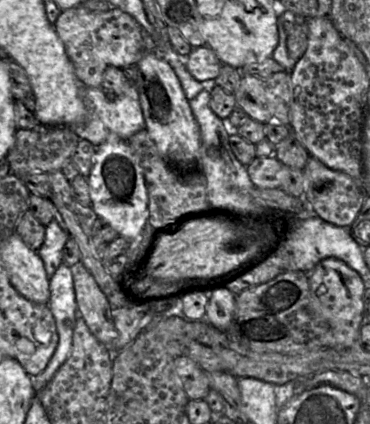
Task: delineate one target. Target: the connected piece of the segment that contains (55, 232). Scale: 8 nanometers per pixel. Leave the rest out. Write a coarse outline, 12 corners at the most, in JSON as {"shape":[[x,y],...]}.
{"shape":[[53,219],[38,250],[50,279],[70,235]]}

